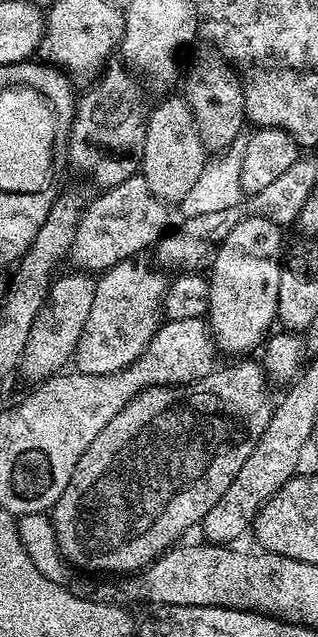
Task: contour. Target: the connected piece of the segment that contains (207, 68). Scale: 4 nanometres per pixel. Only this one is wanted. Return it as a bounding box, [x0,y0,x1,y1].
[182,53,246,153]

